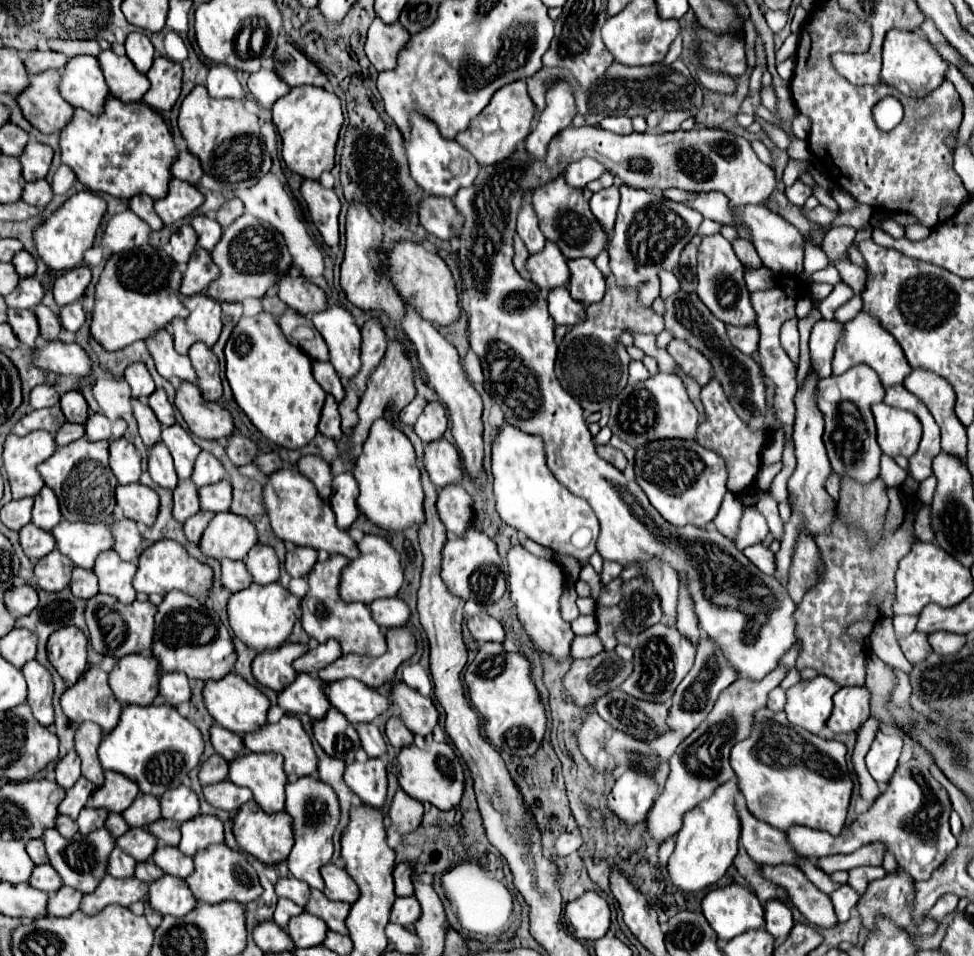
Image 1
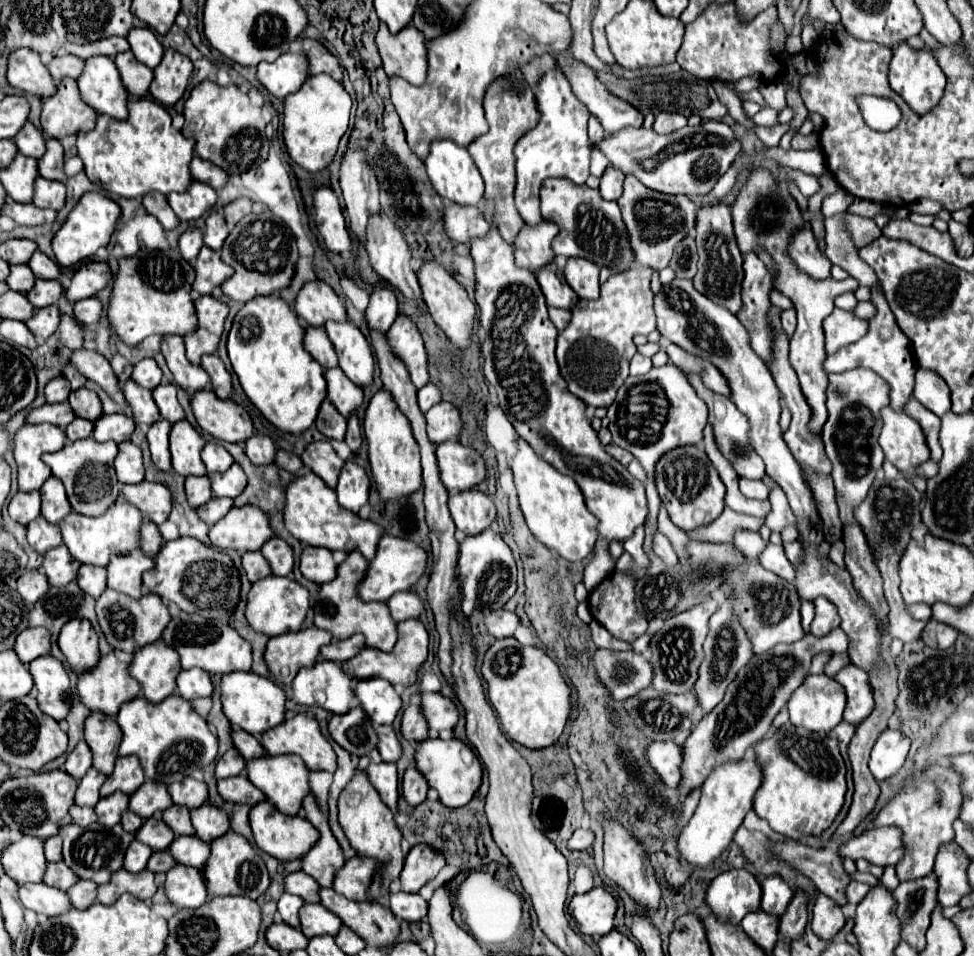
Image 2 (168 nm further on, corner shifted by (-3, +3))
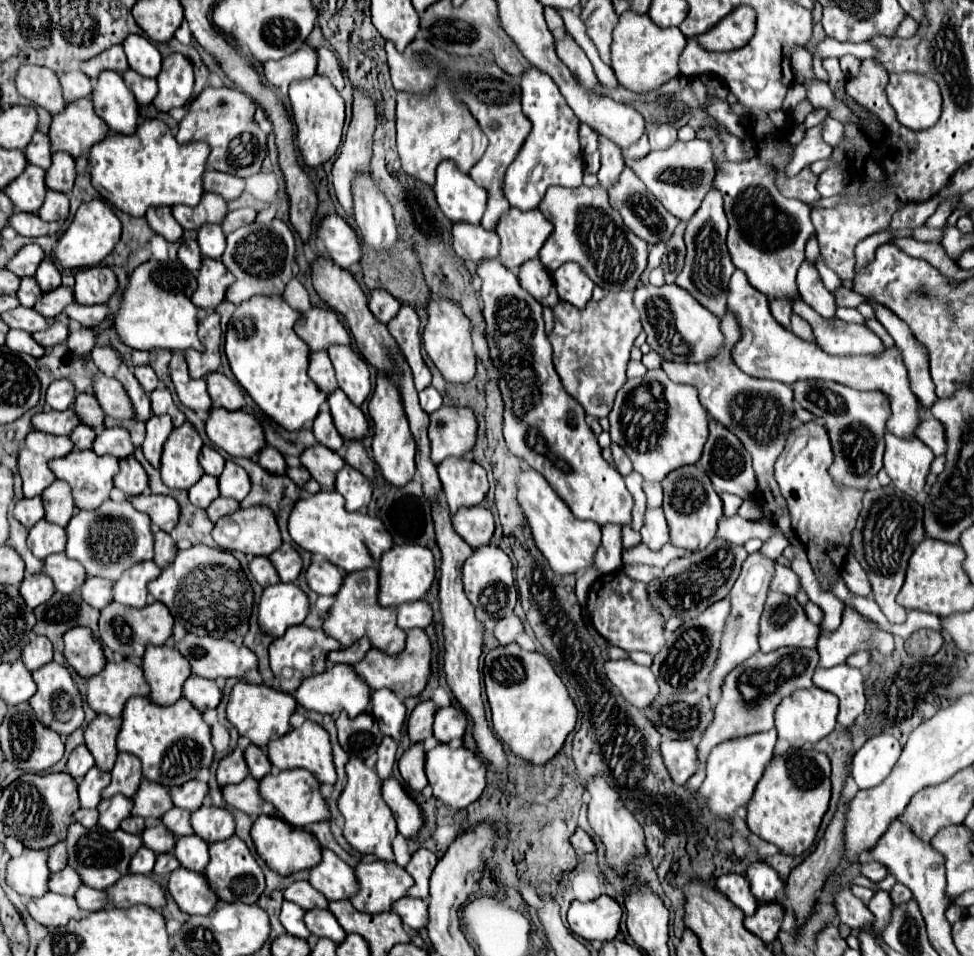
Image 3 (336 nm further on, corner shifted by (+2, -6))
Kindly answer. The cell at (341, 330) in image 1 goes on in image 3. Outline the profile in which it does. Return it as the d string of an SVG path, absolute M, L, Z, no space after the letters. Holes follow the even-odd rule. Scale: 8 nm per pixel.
M330 347L328 355L336 369L340 389L356 407L360 407L372 389L366 361L352 347Z

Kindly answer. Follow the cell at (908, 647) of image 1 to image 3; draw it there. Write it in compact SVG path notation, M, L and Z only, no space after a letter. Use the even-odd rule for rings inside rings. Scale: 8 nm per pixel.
M894 485L866 491L864 507L860 511L856 529L852 531L852 551L872 583L874 601L880 605L890 623L906 621L906 609L896 603L896 595L904 583L908 559L924 537L926 531L922 523L922 507L910 495L898 491Z

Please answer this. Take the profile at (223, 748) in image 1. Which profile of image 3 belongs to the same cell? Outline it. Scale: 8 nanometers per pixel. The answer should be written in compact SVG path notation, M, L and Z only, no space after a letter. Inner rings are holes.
M250 743L246 747L246 751L244 751L244 757L246 757L246 763L248 763L250 773L254 775L254 779L260 781L264 775L268 775L272 771L272 763L270 763L268 755L260 747L256 747L256 745Z

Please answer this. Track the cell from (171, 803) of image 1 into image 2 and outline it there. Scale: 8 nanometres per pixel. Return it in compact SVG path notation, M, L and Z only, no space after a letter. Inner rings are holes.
M185 778L183 782L171 784L169 794L173 798L173 804L185 806L189 810L195 810L195 808L203 806L205 800L207 800L207 786L205 786L205 782Z

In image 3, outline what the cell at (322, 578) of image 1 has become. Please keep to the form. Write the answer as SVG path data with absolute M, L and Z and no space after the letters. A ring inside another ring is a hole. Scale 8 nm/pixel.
M372 567L348 573L344 577L344 583L336 595L336 603L330 609L330 617L322 627L330 637L340 641L342 647L356 643L360 637L368 637L372 647L388 655L396 655L406 647L406 631L396 625L396 609L386 609L378 603L378 569Z

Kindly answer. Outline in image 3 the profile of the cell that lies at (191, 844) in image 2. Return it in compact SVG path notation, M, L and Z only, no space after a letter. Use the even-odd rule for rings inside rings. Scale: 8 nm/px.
M188 835L188 837L178 837L174 855L186 869L194 869L198 873L204 871L208 865L208 843L198 837L198 835Z

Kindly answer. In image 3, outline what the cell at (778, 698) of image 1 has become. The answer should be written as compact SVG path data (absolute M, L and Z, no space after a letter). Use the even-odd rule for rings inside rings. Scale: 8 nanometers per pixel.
M770 729L764 733L752 733L746 737L728 739L710 751L706 761L706 779L700 787L700 793L704 795L710 811L716 817L730 819L736 807L746 805L750 801L758 779L762 777L768 761L772 759L774 745L776 745L776 731Z

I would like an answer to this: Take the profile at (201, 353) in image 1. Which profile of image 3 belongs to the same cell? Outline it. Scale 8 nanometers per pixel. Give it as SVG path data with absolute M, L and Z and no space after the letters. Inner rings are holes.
M210 373L206 377L206 383L208 383L208 393L216 407L244 409L246 403L244 403L242 387L238 383L234 383L232 379L228 379L222 373Z

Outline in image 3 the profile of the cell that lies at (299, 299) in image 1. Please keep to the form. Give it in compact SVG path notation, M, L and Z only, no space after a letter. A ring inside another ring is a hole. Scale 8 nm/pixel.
M312 307L298 321L296 333L312 351L326 351L330 345L350 345L346 327L330 309Z

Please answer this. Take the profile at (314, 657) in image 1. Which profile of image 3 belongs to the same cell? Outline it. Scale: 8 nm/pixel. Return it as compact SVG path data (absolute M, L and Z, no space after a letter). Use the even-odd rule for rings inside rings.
M362 637L360 641L356 641L356 643L350 645L350 647L342 647L342 649L338 649L338 651L332 651L332 653L328 655L328 661L330 661L330 663L354 665L354 663L358 663L358 661L364 659L364 655L368 653L370 647L372 647L370 641L368 641L366 637Z

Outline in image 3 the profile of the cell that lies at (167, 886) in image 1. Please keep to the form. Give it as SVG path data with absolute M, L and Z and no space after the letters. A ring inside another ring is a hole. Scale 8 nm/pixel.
M180 867L170 875L168 891L188 915L208 915L218 903L218 895L208 885L206 875L186 867Z

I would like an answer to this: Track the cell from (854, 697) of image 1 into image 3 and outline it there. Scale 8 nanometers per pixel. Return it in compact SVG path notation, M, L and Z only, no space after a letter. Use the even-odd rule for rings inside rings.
M836 665L830 669L818 667L814 671L814 685L834 693L840 699L838 723L842 727L850 727L858 715L864 713L866 697L864 697L864 677L860 669L850 665Z

